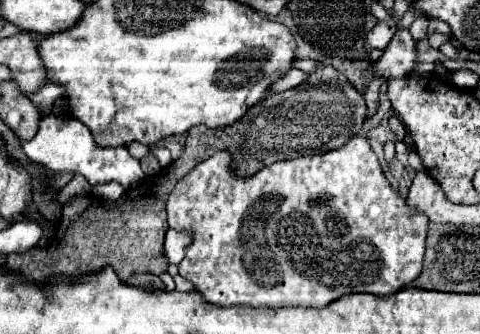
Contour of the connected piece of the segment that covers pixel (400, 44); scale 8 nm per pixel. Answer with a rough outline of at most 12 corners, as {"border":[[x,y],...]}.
{"border":[[399,30],[373,68],[389,80],[411,74],[419,50]]}

